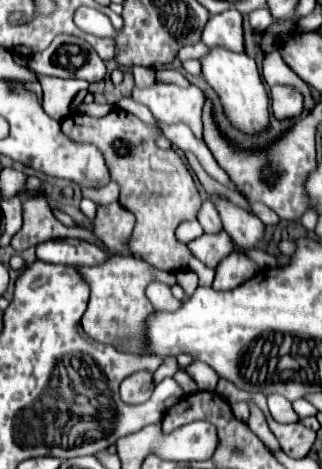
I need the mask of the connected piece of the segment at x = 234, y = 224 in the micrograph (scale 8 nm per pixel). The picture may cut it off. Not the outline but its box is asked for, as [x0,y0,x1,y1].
[212,196,264,250]

